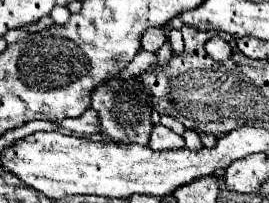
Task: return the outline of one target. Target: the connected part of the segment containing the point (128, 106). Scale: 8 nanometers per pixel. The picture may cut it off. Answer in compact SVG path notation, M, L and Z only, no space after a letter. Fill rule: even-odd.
M118 75L112 77L112 81L106 81L104 85L96 87L92 91L90 105L100 117L100 135L102 135L104 141L138 143L138 145L146 145L148 143L150 131L154 127L154 123L152 123L154 107L150 103L148 93L144 91L140 75L130 77L130 81L122 81Z

